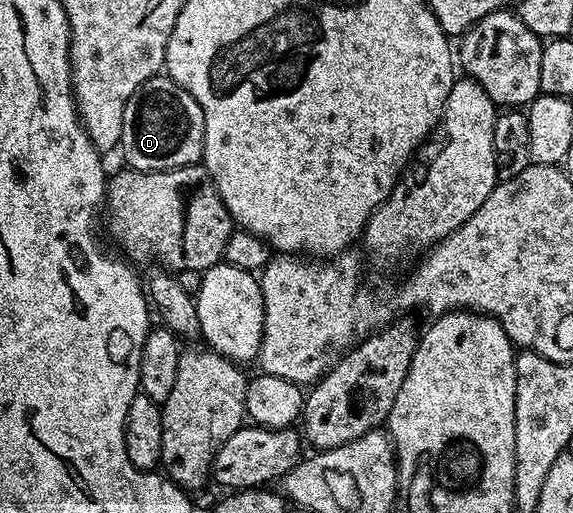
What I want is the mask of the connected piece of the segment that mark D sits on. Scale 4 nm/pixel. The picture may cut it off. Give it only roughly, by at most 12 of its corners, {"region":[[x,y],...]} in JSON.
{"region":[[170,76],[129,98],[121,153],[137,172],[202,161],[201,106]]}

